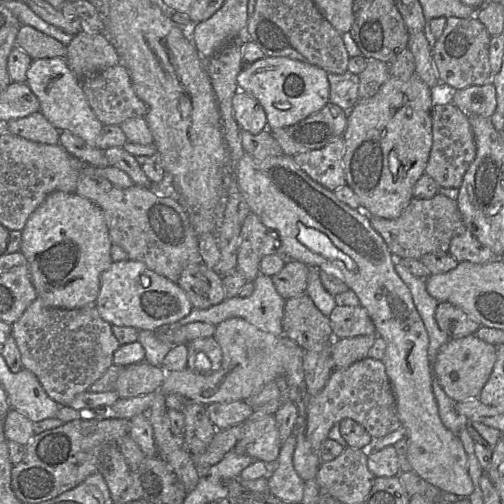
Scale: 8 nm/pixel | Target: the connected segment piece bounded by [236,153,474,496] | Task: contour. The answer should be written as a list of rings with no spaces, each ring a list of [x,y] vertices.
[[[244,153],[237,164],[236,178],[250,211],[263,225],[277,232],[288,257],[341,279],[356,294],[372,320],[377,335],[384,339],[386,350],[381,361],[394,393],[398,418],[407,429],[407,458],[412,470],[445,493],[471,495],[474,486],[468,473],[467,454],[463,444],[459,436],[448,430],[439,417],[432,390],[428,333],[409,288],[395,271],[396,258],[384,239],[372,227],[369,216],[340,201],[333,191],[315,182],[295,164],[292,157],[285,155],[259,160]]]

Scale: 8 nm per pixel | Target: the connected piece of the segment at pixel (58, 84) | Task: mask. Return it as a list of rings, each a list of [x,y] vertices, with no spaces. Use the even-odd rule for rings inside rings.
[[[65,59],[32,60],[26,73],[26,84],[39,100],[41,113],[55,128],[70,131],[92,147],[100,146],[103,124],[89,106],[80,80],[70,70]]]

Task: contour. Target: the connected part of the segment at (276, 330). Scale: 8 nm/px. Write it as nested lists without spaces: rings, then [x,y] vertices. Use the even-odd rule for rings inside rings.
[[[258,274],[253,281],[254,291],[245,298],[235,296],[225,298],[221,303],[213,305],[206,309],[193,308],[190,313],[174,325],[185,325],[192,322],[206,322],[218,325],[226,319],[240,317],[253,324],[262,331],[271,333],[276,336],[283,336],[282,318],[284,312],[285,299],[277,292],[271,276]]]

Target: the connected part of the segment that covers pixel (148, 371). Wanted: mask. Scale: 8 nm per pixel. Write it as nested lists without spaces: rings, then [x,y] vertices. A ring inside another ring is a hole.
[[[146,361],[126,366],[120,373],[115,391],[120,398],[129,398],[157,391],[166,379],[162,367]]]

